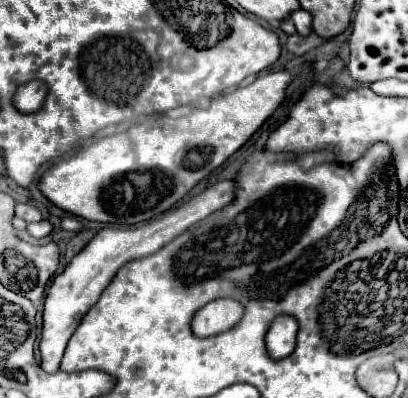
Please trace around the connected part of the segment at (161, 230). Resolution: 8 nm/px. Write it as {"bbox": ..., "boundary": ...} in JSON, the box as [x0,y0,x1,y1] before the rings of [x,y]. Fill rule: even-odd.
{"bbox":[40,180,234,374],"boundary":[[[224,180],[208,186],[204,192],[192,196],[188,202],[170,208],[168,212],[160,214],[156,220],[150,220],[142,224],[140,228],[102,228],[64,268],[62,274],[58,274],[48,290],[46,302],[44,302],[44,328],[42,328],[42,342],[40,342],[40,354],[42,354],[42,370],[48,374],[58,372],[60,360],[64,354],[64,348],[82,322],[82,316],[98,302],[104,288],[114,280],[116,272],[138,258],[150,256],[164,248],[170,240],[178,238],[182,232],[186,232],[190,226],[200,222],[202,218],[210,216],[212,212],[224,208],[234,198],[234,180]]]}

